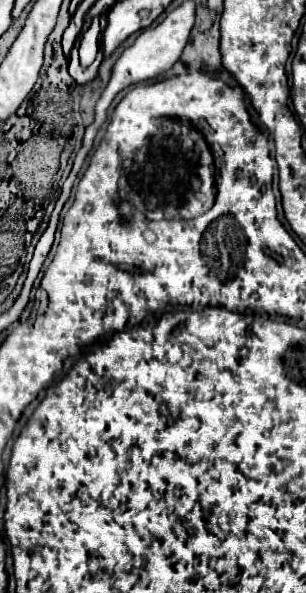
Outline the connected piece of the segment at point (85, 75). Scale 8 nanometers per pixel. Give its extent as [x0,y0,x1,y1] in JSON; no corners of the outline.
[68,46,100,86]

